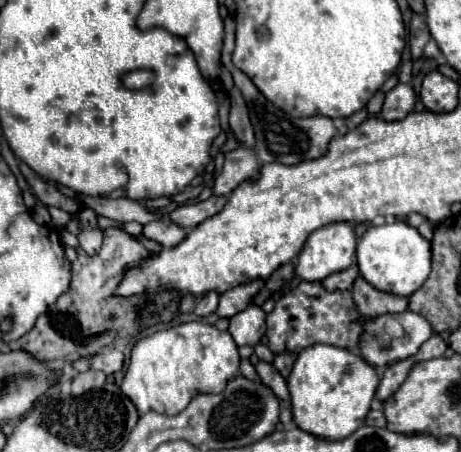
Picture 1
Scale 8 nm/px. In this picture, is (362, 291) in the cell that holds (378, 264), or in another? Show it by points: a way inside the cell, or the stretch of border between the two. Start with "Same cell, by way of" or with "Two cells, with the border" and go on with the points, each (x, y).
Two cells, with the border (360, 276), (363, 276), (371, 285), (373, 285), (373, 287), (375, 287), (375, 289), (379, 289), (379, 291), (394, 293), (396, 296), (410, 297)

